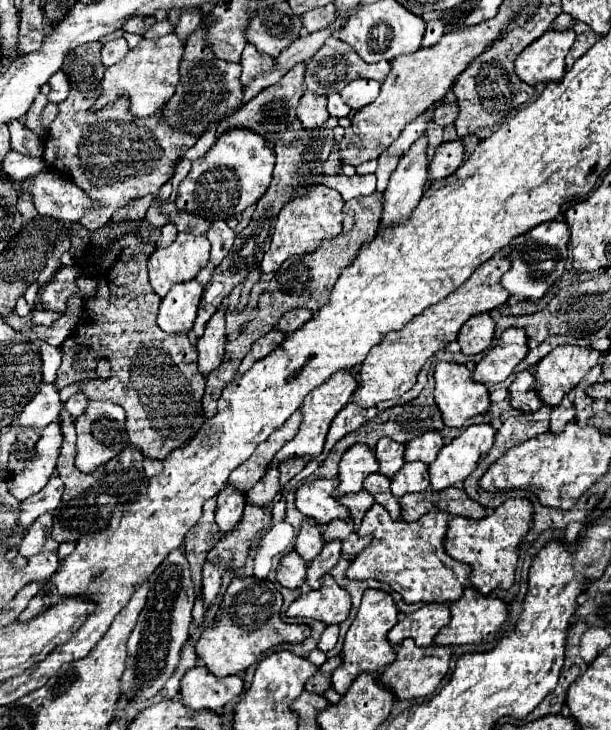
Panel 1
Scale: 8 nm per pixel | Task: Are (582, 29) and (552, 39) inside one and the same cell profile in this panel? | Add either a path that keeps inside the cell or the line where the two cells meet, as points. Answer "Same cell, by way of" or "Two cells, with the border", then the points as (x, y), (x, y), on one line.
Two cells, with the border (566, 70), (565, 58), (567, 57), (567, 54), (569, 53), (571, 46), (573, 46), (576, 40), (576, 32), (573, 30), (572, 27)

